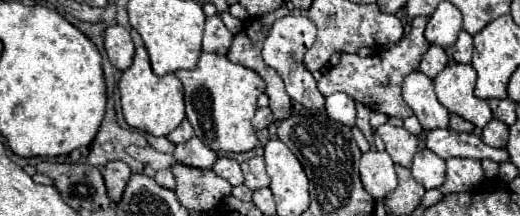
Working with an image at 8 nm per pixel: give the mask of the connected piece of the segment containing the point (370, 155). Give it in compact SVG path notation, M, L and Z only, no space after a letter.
M379 150L365 152L361 156L359 172L365 190L375 200L383 200L393 188L397 188L395 164L387 152L379 152Z

